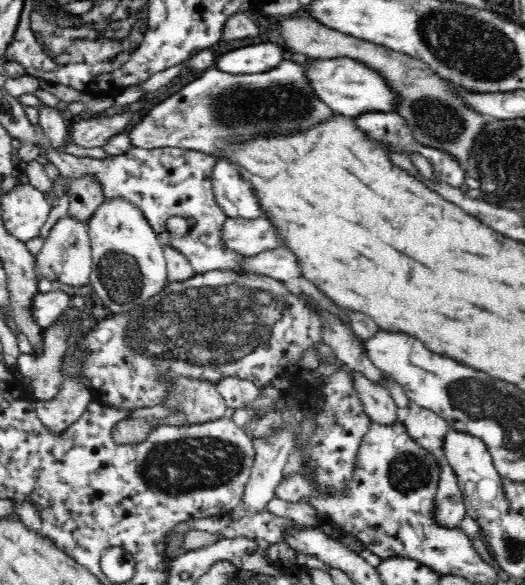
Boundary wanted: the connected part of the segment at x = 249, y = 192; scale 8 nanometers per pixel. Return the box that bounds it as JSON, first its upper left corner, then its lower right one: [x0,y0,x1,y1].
[212,158,262,219]

